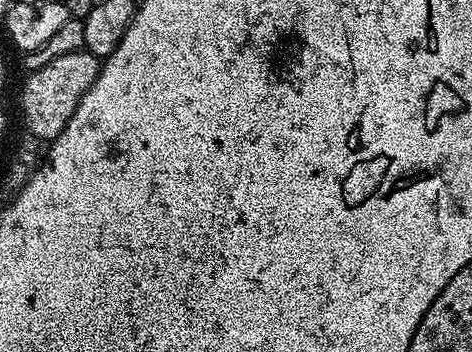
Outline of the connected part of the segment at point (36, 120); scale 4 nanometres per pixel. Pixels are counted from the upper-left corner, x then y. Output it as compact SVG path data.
M85 49L71 51L69 55L60 55L52 63L33 70L22 85L22 121L26 124L25 132L38 137L43 143L54 141L64 131L68 119L76 111L82 96L92 87L100 68L99 58Z

